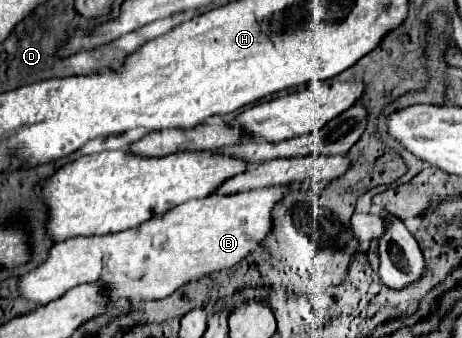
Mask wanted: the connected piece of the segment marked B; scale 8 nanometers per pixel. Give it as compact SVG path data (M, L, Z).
M306 180L288 186L256 188L228 196L212 194L202 200L190 200L184 206L166 212L164 216L156 216L140 224L138 228L104 236L76 236L58 242L42 266L18 280L20 294L32 302L48 304L48 300L64 296L70 288L104 280L112 292L120 292L124 298L166 298L184 284L198 282L200 278L206 278L214 272L238 266L248 254L258 250L272 230L274 206L288 192L310 188L318 192L326 186L328 180Z

